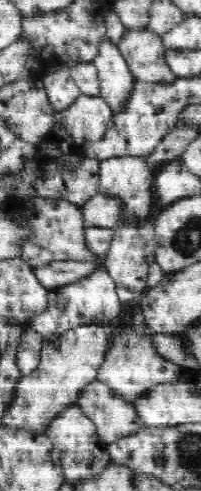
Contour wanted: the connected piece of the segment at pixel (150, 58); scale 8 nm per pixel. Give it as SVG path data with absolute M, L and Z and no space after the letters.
M129 29L123 34L123 37L116 43L122 56L125 58L133 77L136 81L145 83L171 83L178 77L173 74L167 60L165 60L165 49L162 36L148 29Z

